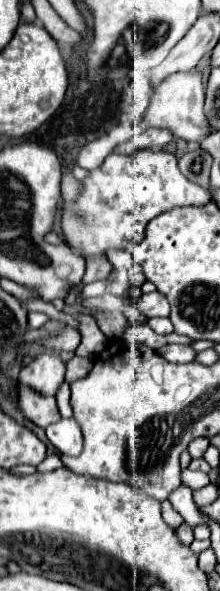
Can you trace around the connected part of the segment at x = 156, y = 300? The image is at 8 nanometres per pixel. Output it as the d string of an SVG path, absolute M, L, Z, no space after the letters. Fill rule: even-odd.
M152 292L152 294L144 294L138 300L138 308L142 308L142 312L150 318L154 316L168 316L170 314L170 304L166 300L166 296L162 292Z

